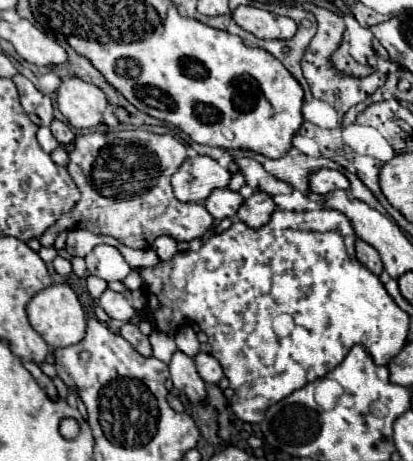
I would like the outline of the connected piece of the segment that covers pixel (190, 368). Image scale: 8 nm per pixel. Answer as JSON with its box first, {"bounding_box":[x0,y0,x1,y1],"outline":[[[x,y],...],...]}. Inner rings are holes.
{"bounding_box":[170,350,206,402],"outline":[[[176,350],[170,360],[170,376],[172,376],[174,388],[184,392],[188,400],[192,402],[206,400],[206,382],[200,378],[194,358],[184,354],[182,350]]]}

